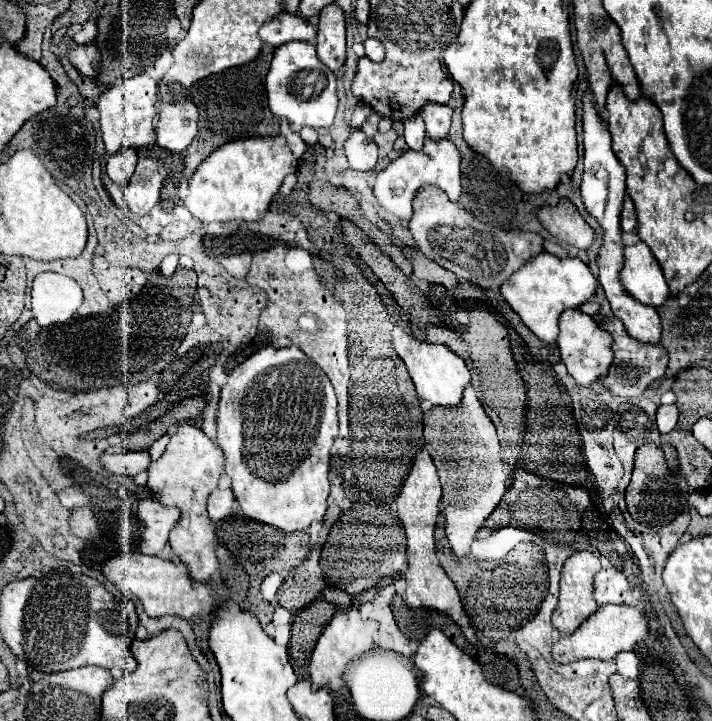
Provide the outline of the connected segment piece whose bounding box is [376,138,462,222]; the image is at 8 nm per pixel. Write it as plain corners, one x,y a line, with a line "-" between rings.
426,138
422,152
406,150
406,152
400,154
398,160
390,162
376,178
376,198
378,198
378,204
386,212
390,212
396,218
406,222
406,220
412,218
414,194
426,182
440,184
440,188
448,194
450,200
458,200
458,196
462,192
462,186
460,186
460,152
458,152
458,148
450,140
434,142
434,140

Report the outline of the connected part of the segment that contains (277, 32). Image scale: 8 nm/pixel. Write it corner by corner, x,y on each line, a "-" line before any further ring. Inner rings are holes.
278,14
274,20
266,22
260,28
262,42
278,48
292,40
314,42
316,40
316,24
312,20
304,20
298,14

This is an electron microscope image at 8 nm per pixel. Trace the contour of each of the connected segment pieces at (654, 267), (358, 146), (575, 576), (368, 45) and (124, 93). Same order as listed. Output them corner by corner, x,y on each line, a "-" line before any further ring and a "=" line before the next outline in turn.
636,242
624,248
624,266
620,270
620,282
634,300
648,306
662,306
670,296
668,284
662,276
654,254
644,242
=
356,130
350,134
350,138
344,144
346,148
346,156
348,162
354,170
362,170
368,172
376,166
376,158
378,158
378,146
374,144
374,140
368,140
366,134
362,130
=
580,550
580,552
574,552
568,562
564,564
564,570
562,570
562,580
560,580
560,600
558,600
558,606
552,614
552,624
558,632
562,634
572,634
576,632
576,628
588,618
592,616
598,606
596,606
596,600
594,600
594,576
600,572
600,560
594,552
588,552
588,550
=
367,38
364,42
365,55
374,62
381,62
385,57
383,44
374,39
=
146,74
134,76
130,80
124,80
122,84
116,84
108,88
98,98
98,110
100,110
100,130
104,140
106,154
116,154
120,148
128,146
148,146
156,142
156,120
158,120
158,82

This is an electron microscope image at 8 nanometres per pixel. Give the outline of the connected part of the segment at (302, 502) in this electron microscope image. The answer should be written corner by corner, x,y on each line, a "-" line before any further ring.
264,346
232,370
228,382
222,386
218,444
226,456
226,476
232,482
236,502
248,518
284,532
306,530
314,520
324,520
326,498
330,494
330,448
336,436
338,416
334,388
326,374
296,346

